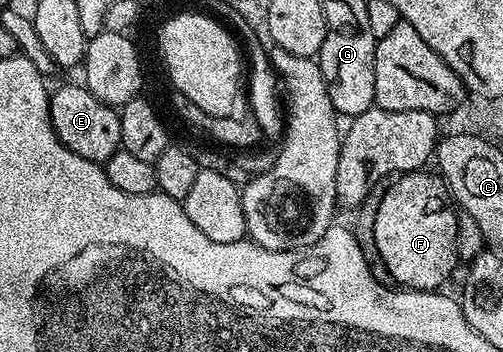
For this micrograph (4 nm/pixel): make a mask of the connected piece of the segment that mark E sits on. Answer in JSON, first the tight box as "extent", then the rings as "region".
{"extent":[50,83,123,165],"region":[[[67,83],[50,92],[51,96],[51,128],[57,137],[73,153],[85,157],[85,161],[105,165],[113,153],[117,153],[123,146],[121,137],[121,121],[119,111],[102,103],[86,85],[79,87],[75,83]]]}

